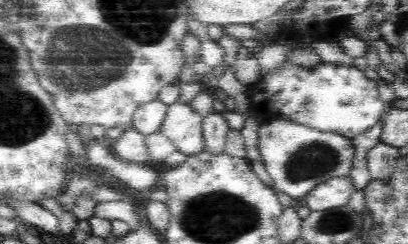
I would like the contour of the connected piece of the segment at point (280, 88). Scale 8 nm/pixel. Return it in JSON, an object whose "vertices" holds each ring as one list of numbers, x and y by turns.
{"vertices":[[286,62,273,74,262,76,258,81,248,86,248,98,253,116,260,118,260,122,273,119,289,119,303,125,311,126,323,132,334,132,352,139,355,135,365,132,375,123,381,121,386,108,384,100,378,91,376,80,368,78,364,70,358,67,332,65,322,62,312,68,303,68]]}

